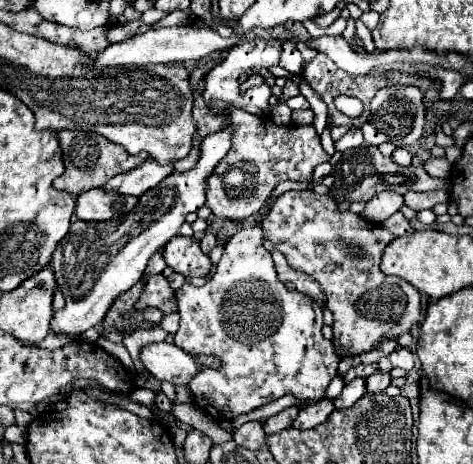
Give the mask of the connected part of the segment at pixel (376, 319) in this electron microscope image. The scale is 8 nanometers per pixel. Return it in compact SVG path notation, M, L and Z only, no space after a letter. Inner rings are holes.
M307 189L307 191L287 191L287 193L283 193L283 195L273 203L269 215L263 219L261 229L263 229L263 245L265 245L267 251L281 251L281 253L287 257L287 261L289 261L289 265L291 265L293 269L305 271L307 275L311 275L311 277L321 285L321 289L323 289L323 293L325 293L325 299L327 299L327 307L329 307L329 311L333 311L333 345L335 345L335 351L337 351L339 357L355 357L355 355L367 353L367 351L371 351L371 349L377 349L377 345L381 345L383 341L387 341L387 339L399 339L399 335L409 333L409 331L419 323L419 317L421 317L421 307L419 307L419 297L421 297L421 295L419 295L419 291L417 291L411 283L405 283L403 279L393 277L393 275L385 275L385 273L381 273L381 269L379 269L383 249L387 247L387 243L389 243L391 239L395 239L395 235L391 235L389 231L385 231L381 225L371 223L371 221L367 221L367 219L363 219L361 215L355 215L355 213L351 213L351 211L337 211L337 203L335 203L329 195L317 195L317 193L313 193L311 189Z

